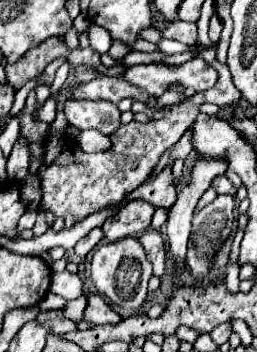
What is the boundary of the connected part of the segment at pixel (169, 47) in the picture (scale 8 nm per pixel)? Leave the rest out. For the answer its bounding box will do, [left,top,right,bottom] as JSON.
[155,40,199,54]

